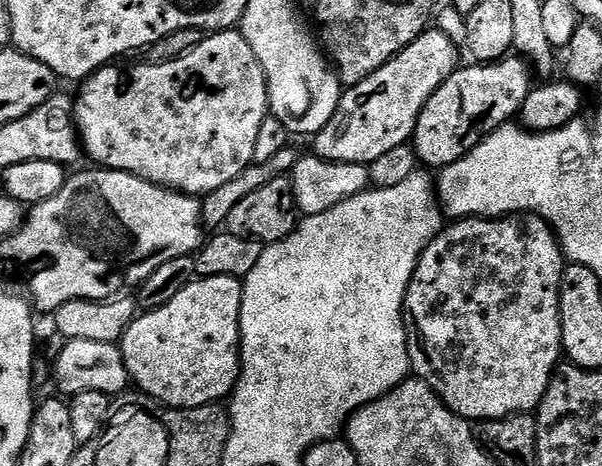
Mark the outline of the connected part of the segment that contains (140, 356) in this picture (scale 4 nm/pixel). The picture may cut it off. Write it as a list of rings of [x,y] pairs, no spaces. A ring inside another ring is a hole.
[[[200,277],[170,303],[141,312],[118,344],[131,384],[170,409],[193,409],[223,402],[240,377],[240,312],[245,286],[234,277]]]

